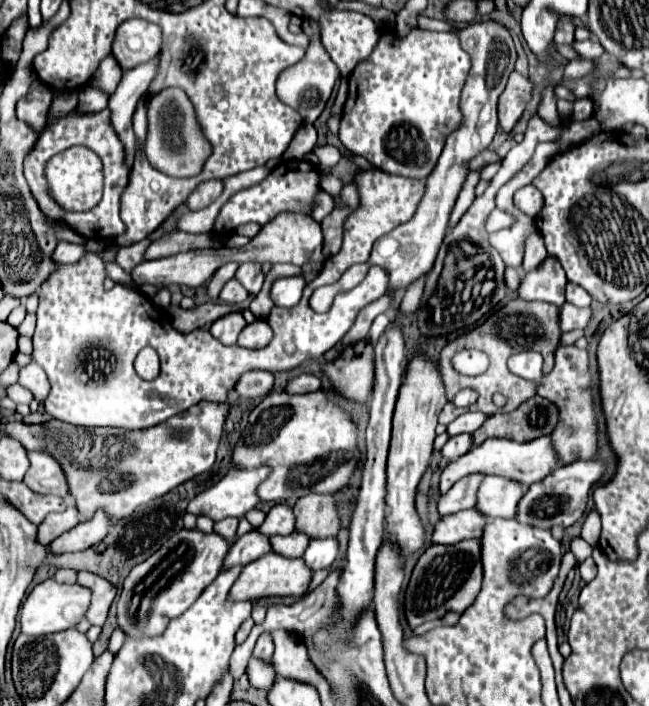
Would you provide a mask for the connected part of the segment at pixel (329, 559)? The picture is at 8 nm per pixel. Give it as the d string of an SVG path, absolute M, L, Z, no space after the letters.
M315 539L309 543L309 547L303 553L303 561L311 571L327 569L333 565L333 559L337 557L337 539Z

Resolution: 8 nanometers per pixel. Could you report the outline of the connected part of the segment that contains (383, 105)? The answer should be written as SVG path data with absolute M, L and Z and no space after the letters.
M415 29L405 39L399 39L393 31L383 33L375 51L349 77L349 101L339 129L341 143L347 151L365 157L383 171L409 179L425 179L433 171L447 135L461 123L459 95L469 67L469 55L461 49L455 33Z

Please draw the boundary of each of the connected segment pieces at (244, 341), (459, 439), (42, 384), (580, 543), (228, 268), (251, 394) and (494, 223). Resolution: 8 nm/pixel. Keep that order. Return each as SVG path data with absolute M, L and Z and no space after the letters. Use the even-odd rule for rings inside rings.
M257 319L253 323L249 323L241 333L239 333L239 339L237 339L237 345L239 347L247 347L247 349L261 349L265 347L269 341L271 341L271 327Z
M463 433L463 435L451 437L451 439L443 445L441 455L443 455L445 459L449 459L449 461L455 461L455 459L459 459L461 455L465 455L469 449L471 449L471 435Z
M31 361L29 365L25 365L19 371L19 383L23 387L27 387L37 401L43 401L47 397L47 393L49 393L47 375L45 375L45 371L35 361Z
M575 537L575 539L571 539L569 541L569 547L571 547L571 551L575 553L575 557L577 557L577 561L581 563L583 559L587 559L591 553L593 553L593 545L589 545L587 541L583 541L581 537Z
M227 263L225 267L219 267L219 269L217 269L217 273L213 275L213 279L211 279L211 283L209 283L209 297L217 297L217 295L219 295L221 287L223 287L229 279L233 279L237 267L239 267L237 263Z
M247 371L239 381L237 381L237 395L243 399L261 399L269 395L273 389L273 373L267 371Z
M495 209L493 213L489 213L487 217L487 223L485 223L485 229L489 233L495 233L499 229L505 229L505 227L511 227L515 223L513 215L509 215L507 211L501 211L501 209Z

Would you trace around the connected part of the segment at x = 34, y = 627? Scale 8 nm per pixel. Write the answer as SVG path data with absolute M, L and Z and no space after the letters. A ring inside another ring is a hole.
M47 579L43 583L39 583L23 601L21 607L21 631L25 635L51 635L57 631L65 631L69 627L75 627L77 623L81 623L85 619L85 613L89 609L91 603L91 591L79 583L75 585L61 585L55 579Z

